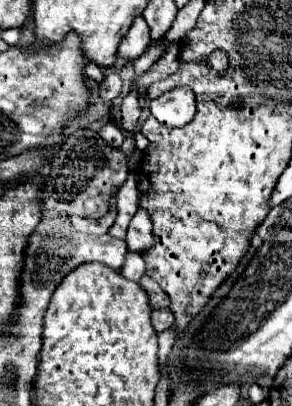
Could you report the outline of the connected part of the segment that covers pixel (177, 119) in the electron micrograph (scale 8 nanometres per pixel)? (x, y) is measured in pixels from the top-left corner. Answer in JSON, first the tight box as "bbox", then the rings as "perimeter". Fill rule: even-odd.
{"bbox":[149,85,195,127],"perimeter":[[[181,85],[149,103],[151,115],[167,127],[183,127],[195,115],[195,95],[191,87]]]}

